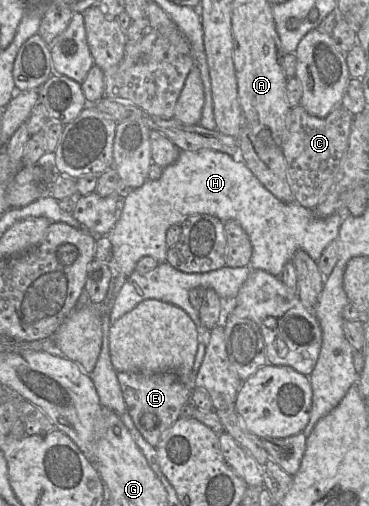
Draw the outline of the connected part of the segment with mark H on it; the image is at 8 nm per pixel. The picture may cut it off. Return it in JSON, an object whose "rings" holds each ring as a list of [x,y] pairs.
{"rings":[[[212,149],[180,151],[177,161],[165,167],[159,179],[147,179],[142,186],[132,189],[125,198],[119,220],[106,235],[113,249],[109,263],[111,280],[106,299],[101,304],[101,352],[94,370],[88,375],[102,407],[119,416],[126,412],[127,407],[110,358],[109,315],[113,302],[142,257],[151,256],[158,263],[166,261],[169,249],[166,244],[167,230],[194,214],[208,214],[222,222],[237,221],[252,245],[250,268],[266,271],[279,278],[284,265],[292,260],[297,250],[305,251],[318,262],[323,250],[337,239],[342,223],[350,215],[346,209],[327,218],[320,218],[314,209],[305,208],[296,201],[282,202],[261,184],[244,162]]]}

